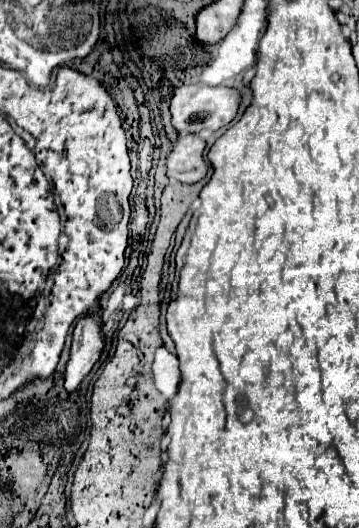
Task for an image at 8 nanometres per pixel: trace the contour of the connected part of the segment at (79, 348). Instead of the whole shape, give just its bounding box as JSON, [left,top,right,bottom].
[64,316,104,392]

